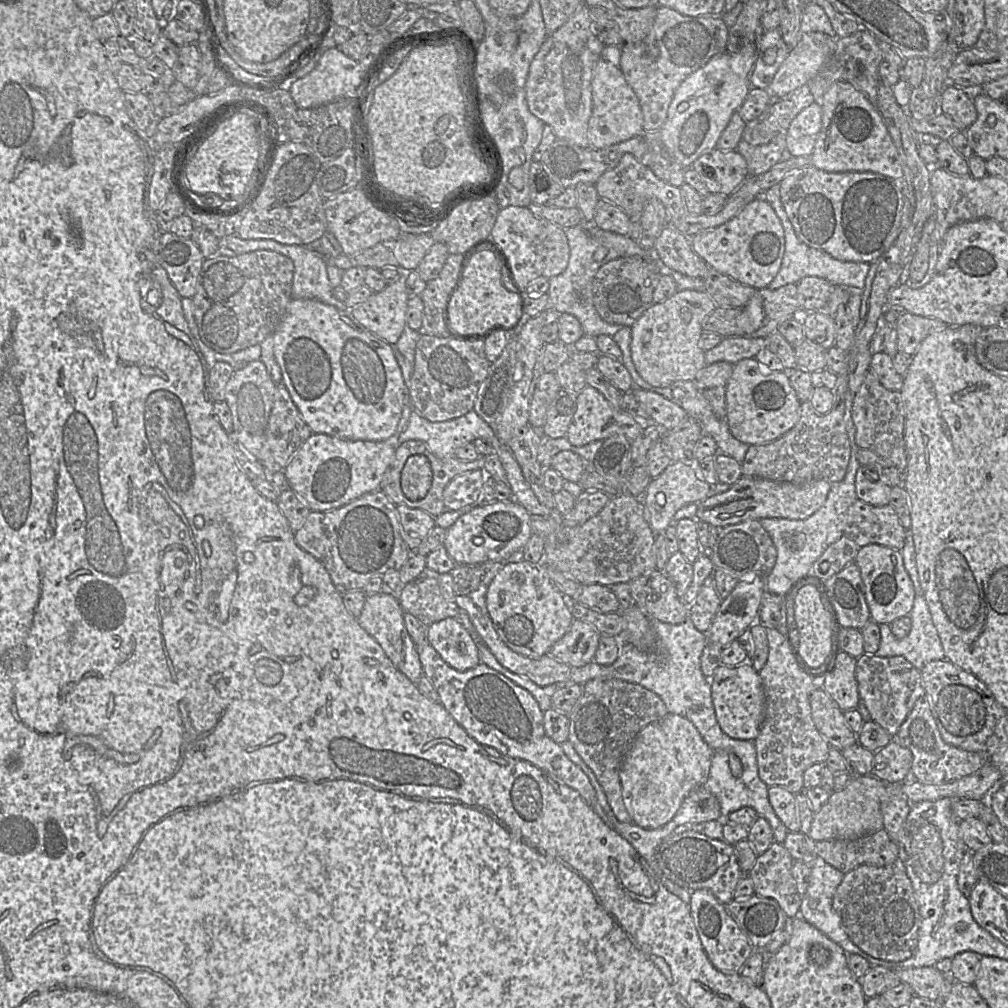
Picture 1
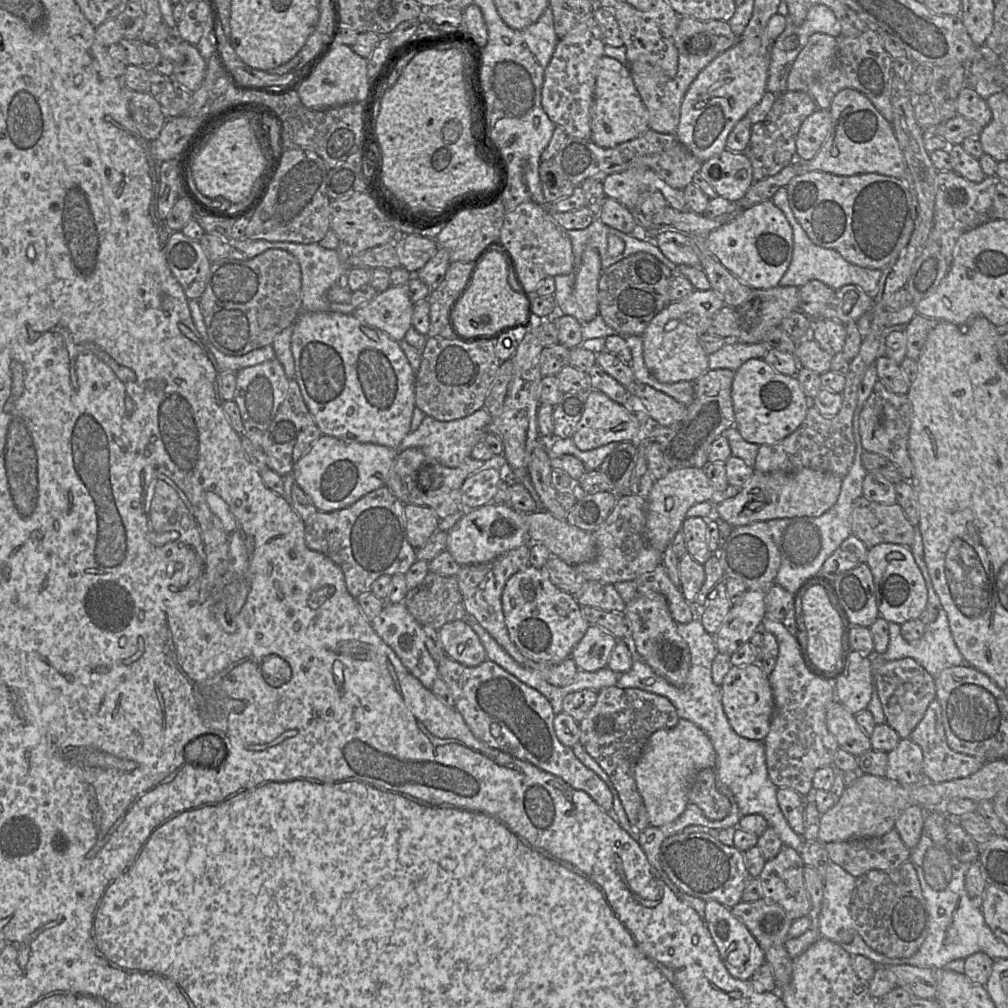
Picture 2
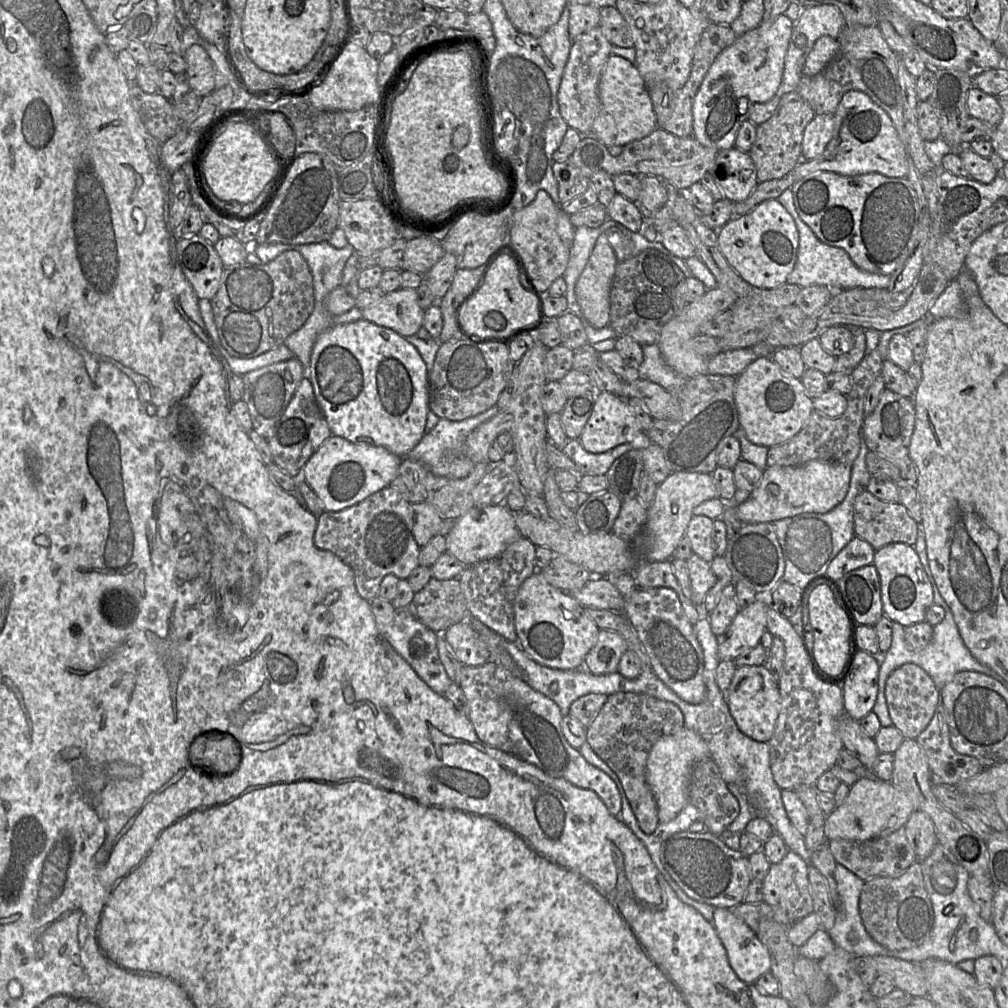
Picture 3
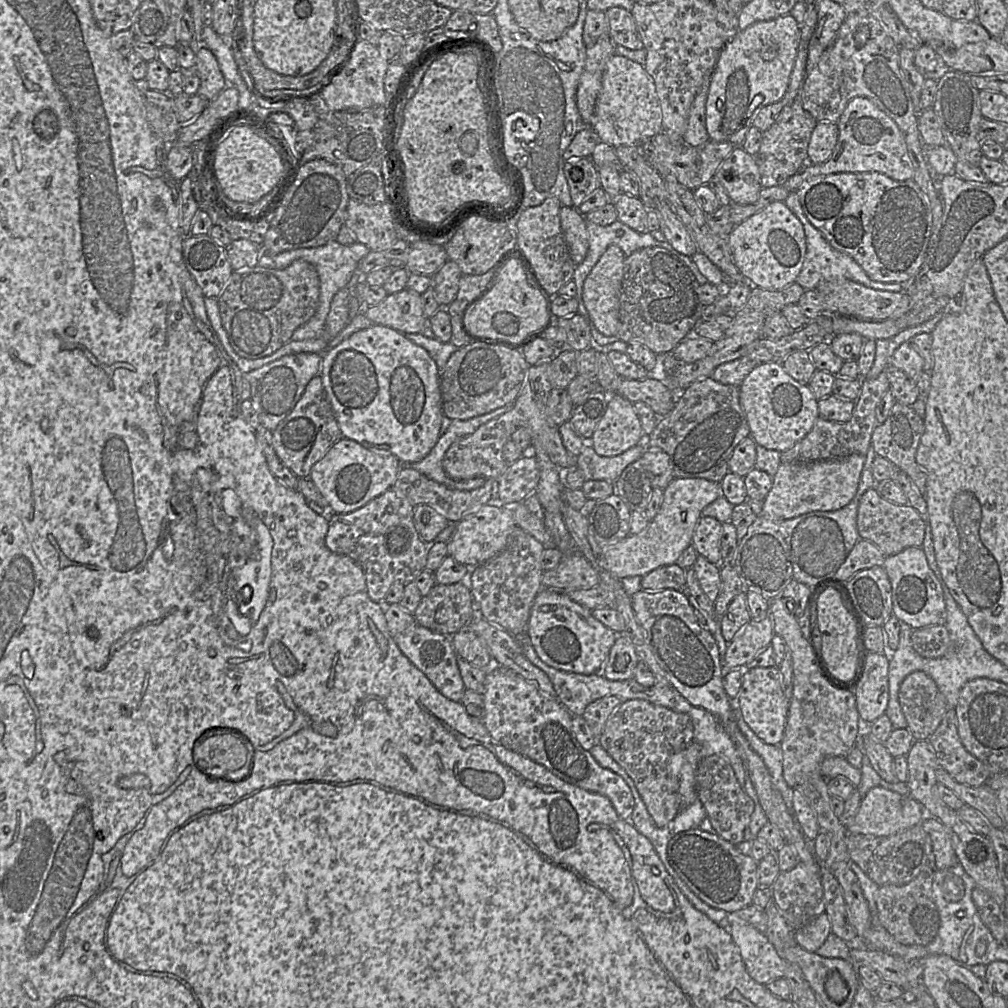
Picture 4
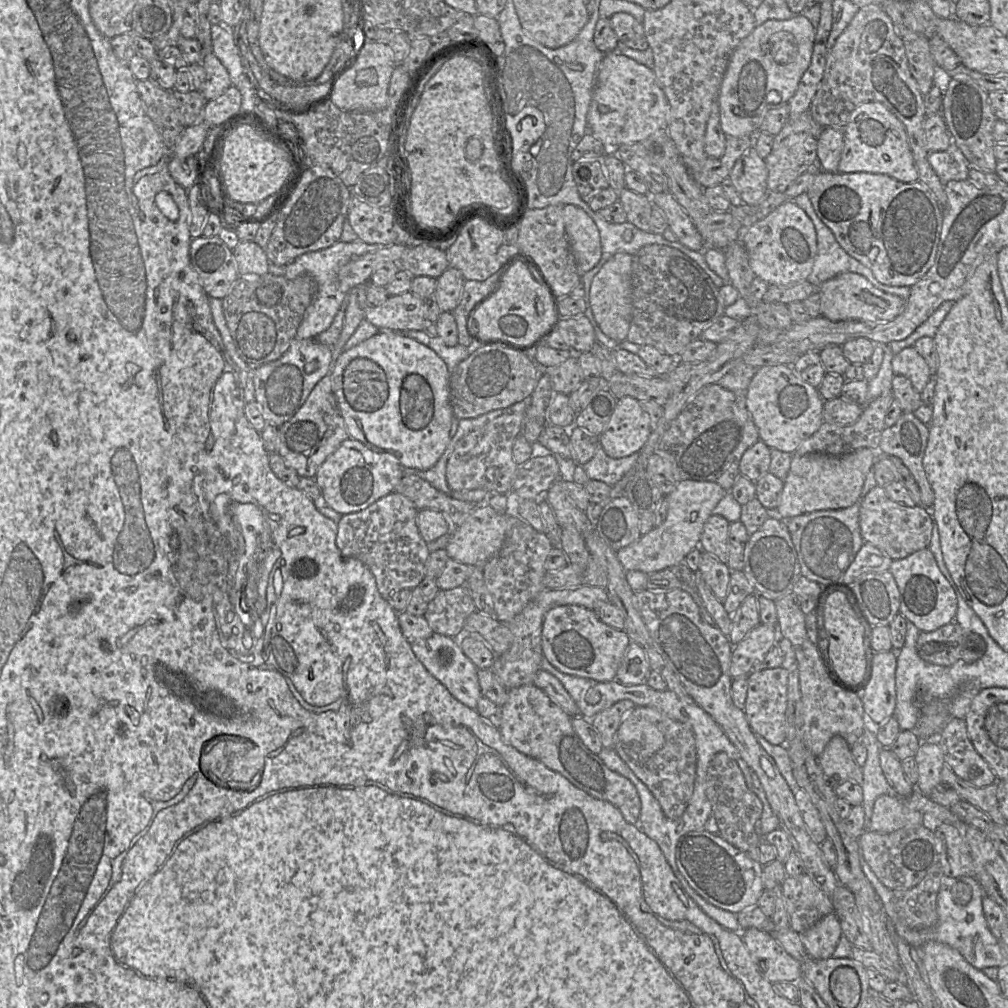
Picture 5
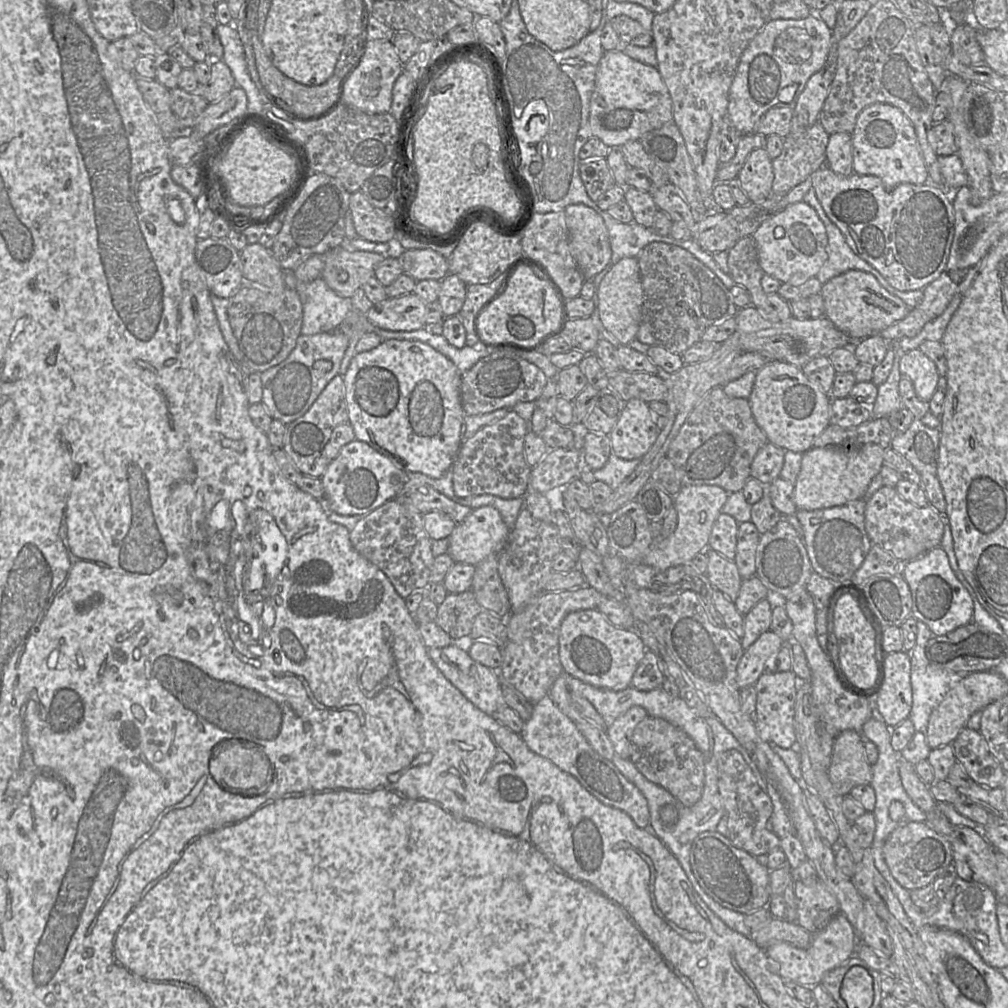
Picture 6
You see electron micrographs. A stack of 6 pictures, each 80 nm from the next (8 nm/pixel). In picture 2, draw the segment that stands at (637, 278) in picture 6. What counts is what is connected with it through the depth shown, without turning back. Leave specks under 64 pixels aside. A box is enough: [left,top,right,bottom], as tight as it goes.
[574,247,603,321]

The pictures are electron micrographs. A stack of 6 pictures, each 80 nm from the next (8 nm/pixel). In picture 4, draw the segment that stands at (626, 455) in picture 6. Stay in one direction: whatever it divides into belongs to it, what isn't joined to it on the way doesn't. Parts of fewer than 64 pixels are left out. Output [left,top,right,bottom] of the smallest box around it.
[584,394,645,456]

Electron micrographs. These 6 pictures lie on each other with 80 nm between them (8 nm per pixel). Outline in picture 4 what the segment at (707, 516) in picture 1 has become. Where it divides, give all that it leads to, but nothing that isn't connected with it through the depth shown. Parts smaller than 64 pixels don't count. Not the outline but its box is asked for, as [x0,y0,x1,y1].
[761,455,865,523]

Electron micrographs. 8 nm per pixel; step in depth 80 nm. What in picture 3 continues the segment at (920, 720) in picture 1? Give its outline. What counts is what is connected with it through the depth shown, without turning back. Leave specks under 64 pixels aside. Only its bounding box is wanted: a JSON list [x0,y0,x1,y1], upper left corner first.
[915,703,984,786]

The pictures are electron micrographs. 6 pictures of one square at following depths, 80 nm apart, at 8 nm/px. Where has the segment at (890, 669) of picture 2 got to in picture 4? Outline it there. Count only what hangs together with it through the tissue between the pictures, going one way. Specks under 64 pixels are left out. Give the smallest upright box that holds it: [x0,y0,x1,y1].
[899,671,948,741]

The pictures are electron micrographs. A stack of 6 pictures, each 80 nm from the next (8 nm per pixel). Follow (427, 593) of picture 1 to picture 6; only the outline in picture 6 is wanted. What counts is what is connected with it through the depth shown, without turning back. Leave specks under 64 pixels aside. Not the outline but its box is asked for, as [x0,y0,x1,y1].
[434,590,482,640]

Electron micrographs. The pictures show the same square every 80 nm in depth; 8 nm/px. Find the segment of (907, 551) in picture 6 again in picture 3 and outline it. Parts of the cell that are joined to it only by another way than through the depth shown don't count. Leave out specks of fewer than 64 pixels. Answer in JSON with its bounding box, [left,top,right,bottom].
[853,490,918,550]

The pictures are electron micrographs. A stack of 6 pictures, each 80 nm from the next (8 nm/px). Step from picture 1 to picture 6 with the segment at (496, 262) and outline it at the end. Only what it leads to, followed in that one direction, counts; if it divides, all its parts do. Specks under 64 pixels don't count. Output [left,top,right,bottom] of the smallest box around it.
[477,266,562,344]

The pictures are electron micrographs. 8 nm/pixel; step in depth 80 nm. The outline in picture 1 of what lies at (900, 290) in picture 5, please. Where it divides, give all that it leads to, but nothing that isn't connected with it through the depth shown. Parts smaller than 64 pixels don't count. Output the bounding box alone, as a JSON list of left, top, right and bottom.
[759,186,870,290]

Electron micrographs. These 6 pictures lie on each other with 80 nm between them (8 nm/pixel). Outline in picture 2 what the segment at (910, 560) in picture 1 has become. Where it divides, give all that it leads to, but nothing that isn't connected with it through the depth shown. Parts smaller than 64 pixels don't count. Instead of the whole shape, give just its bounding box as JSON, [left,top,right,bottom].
[874,526,968,678]

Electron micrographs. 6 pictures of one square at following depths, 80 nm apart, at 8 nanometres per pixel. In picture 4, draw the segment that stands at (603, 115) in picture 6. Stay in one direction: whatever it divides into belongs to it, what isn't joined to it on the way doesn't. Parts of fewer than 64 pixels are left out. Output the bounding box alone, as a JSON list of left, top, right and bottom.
[589,55,662,147]

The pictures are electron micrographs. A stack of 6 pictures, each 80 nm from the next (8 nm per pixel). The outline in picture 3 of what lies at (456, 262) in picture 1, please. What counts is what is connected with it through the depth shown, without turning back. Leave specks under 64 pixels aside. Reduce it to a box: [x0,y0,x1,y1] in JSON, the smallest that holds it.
[438,266,485,343]

